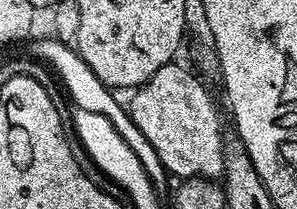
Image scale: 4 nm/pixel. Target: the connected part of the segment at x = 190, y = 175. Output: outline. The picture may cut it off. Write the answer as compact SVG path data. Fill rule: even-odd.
M173 62L162 66L131 95L133 97L130 102L128 101L129 116L138 126L138 130L154 146L159 161L162 162L169 175L180 176L179 179L182 180L217 179L223 175L224 170L224 130L222 130L220 114L213 98L210 97L209 92L198 78L200 76L197 73L192 74L179 64Z

